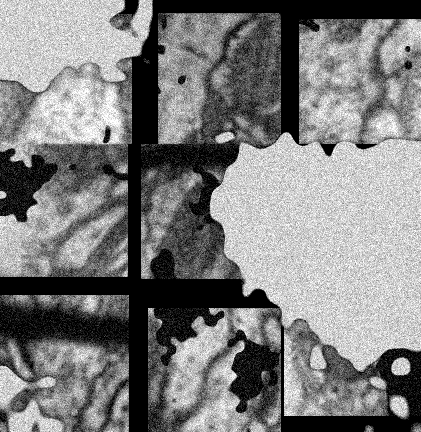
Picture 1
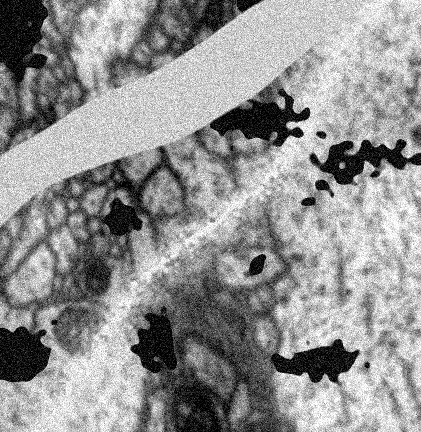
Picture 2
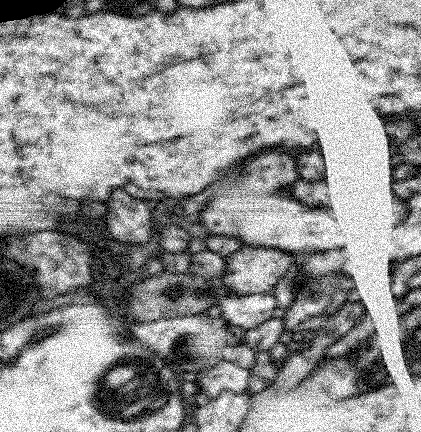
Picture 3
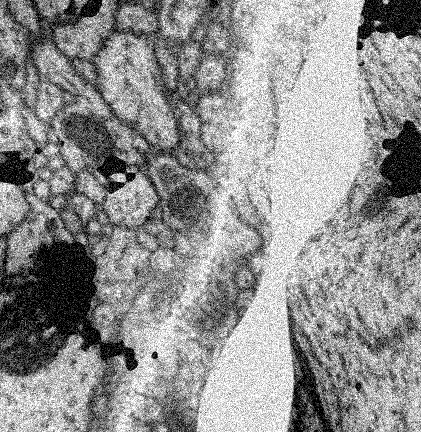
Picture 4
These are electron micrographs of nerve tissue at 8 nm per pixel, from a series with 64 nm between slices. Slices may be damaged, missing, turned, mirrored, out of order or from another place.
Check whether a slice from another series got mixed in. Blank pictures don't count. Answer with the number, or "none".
1

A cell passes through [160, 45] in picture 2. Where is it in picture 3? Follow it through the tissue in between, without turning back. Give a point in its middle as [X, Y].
[405, 171]

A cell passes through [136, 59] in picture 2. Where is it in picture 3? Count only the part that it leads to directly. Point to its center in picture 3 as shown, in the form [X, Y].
[402, 188]

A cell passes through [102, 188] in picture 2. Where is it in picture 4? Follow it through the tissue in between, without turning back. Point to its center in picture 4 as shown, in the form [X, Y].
[88, 185]

